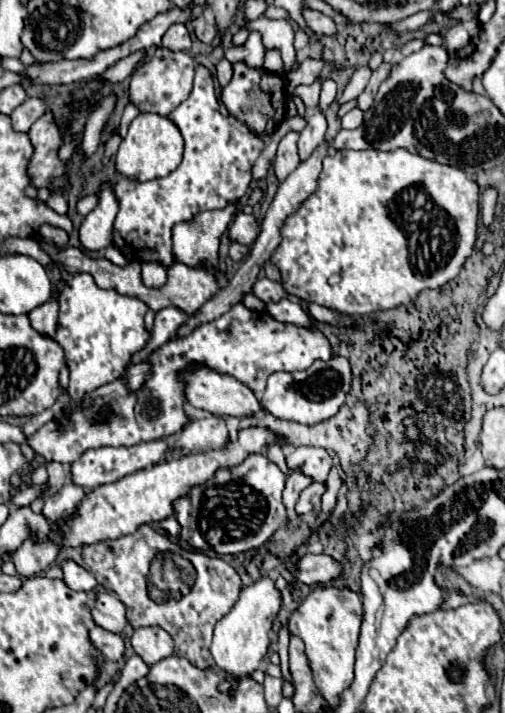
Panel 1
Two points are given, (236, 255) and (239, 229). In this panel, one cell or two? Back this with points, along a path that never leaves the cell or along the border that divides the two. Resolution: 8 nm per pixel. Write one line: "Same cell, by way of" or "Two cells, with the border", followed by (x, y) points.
Two cells, with the border (232, 241), (239, 242), (240, 244), (245, 244), (246, 246), (251, 247)

